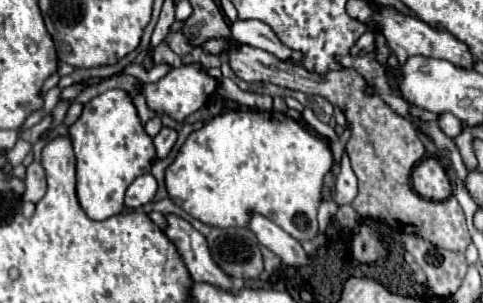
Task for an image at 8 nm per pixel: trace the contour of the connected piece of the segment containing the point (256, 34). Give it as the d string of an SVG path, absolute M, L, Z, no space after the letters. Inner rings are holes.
M247 19L247 21L235 21L231 23L231 35L239 41L239 43L247 43L251 47L259 47L265 49L269 53L273 53L277 59L301 59L299 53L289 51L279 39L277 35L271 31L269 25L255 21L255 19Z

